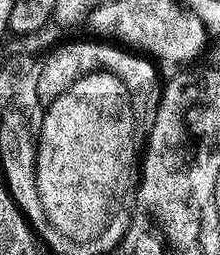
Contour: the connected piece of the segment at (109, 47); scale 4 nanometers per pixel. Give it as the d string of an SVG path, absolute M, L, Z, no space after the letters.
M61 40L45 55L45 63L39 72L39 80L35 84L35 88L39 91L39 100L42 104L59 100L59 96L63 96L63 92L67 92L67 88L71 88L71 84L75 84L75 80L83 80L83 76L88 74L104 72L115 76L127 88L127 92L133 100L134 111L138 115L145 113L148 115L151 103L159 94L157 70L153 67L156 66L154 59L109 40L93 41L97 42L65 42L65 40Z

